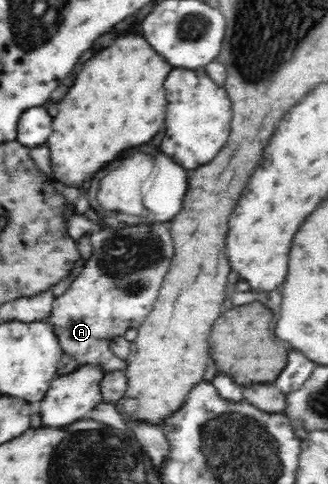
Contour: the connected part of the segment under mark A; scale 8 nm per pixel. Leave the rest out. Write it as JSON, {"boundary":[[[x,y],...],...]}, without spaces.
{"boundary":[[[154,221],[154,224],[125,224],[121,229],[115,226],[115,229],[93,230],[90,243],[91,257],[86,260],[83,270],[77,273],[73,283],[67,287],[67,291],[54,299],[51,313],[45,321],[57,338],[62,352],[74,359],[77,368],[83,365],[97,365],[106,374],[125,369],[127,361],[124,362],[113,353],[111,341],[117,337],[124,337],[129,329],[138,329],[153,309],[165,275],[168,274],[173,262],[175,248],[170,232],[170,221]]]}

